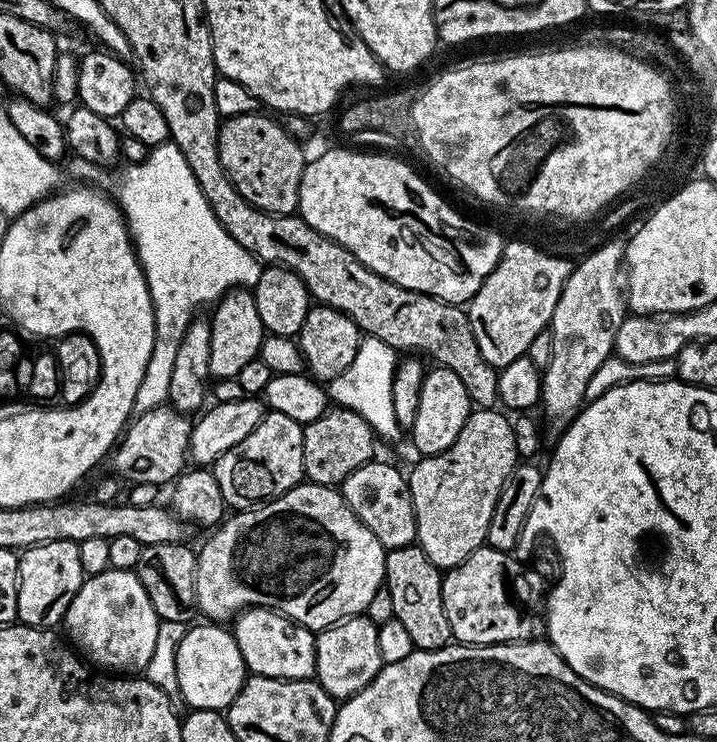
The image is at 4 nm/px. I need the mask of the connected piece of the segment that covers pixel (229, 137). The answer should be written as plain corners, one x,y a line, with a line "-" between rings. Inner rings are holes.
259,111
227,117
220,125
220,161
224,172
232,179
233,186
252,203
255,208
273,214
292,214
300,202
300,179
304,173
306,155
300,149
301,141
288,131
283,123
260,116

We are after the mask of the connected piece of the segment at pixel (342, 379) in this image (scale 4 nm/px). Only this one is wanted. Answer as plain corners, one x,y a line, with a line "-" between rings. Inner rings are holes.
371,338
361,339
360,349
352,365
345,368
342,375
334,378
326,388
333,405
358,413
381,441
396,440
402,435
400,424
394,418
392,401
392,383
397,363
396,349
386,346
386,342

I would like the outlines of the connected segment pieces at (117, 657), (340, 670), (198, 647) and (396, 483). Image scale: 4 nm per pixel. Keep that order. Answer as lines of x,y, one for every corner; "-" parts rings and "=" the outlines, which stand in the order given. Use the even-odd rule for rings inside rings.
109,567
107,572
85,579
78,594
74,594
62,624
72,635
71,643
97,669
112,674
140,674
147,669
150,654
154,654
160,620
135,571
=
367,614
347,616
337,624
321,628
316,637
316,683
321,684
337,701
343,702
362,690
384,667
378,654
378,626
=
196,622
185,631
178,646
178,686
181,701
189,709
226,710
242,690
246,669
242,650
227,627
216,622
=
379,458
358,466
341,484
338,491
344,495
344,501
354,510
354,514
382,542
386,550
401,548
416,539
416,519
414,506
408,493
405,473
399,472
392,464
383,464

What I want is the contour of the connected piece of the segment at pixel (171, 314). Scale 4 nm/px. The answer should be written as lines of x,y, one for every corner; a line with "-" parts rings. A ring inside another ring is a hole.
171,142
160,144
151,149
143,160
127,165
124,177
120,180
120,196
118,207
124,213
128,225
128,235
131,236
136,250
136,257
144,268
144,277
152,295
154,306
154,350
150,354
150,362
146,366
146,374
142,374
141,393
167,393
170,386
171,367
174,366
175,354
183,335
197,319
199,308
215,305
223,296
233,290
243,289
245,286
255,286
262,271
261,261
251,256
214,218
214,210
210,210
210,202
202,194
182,150

